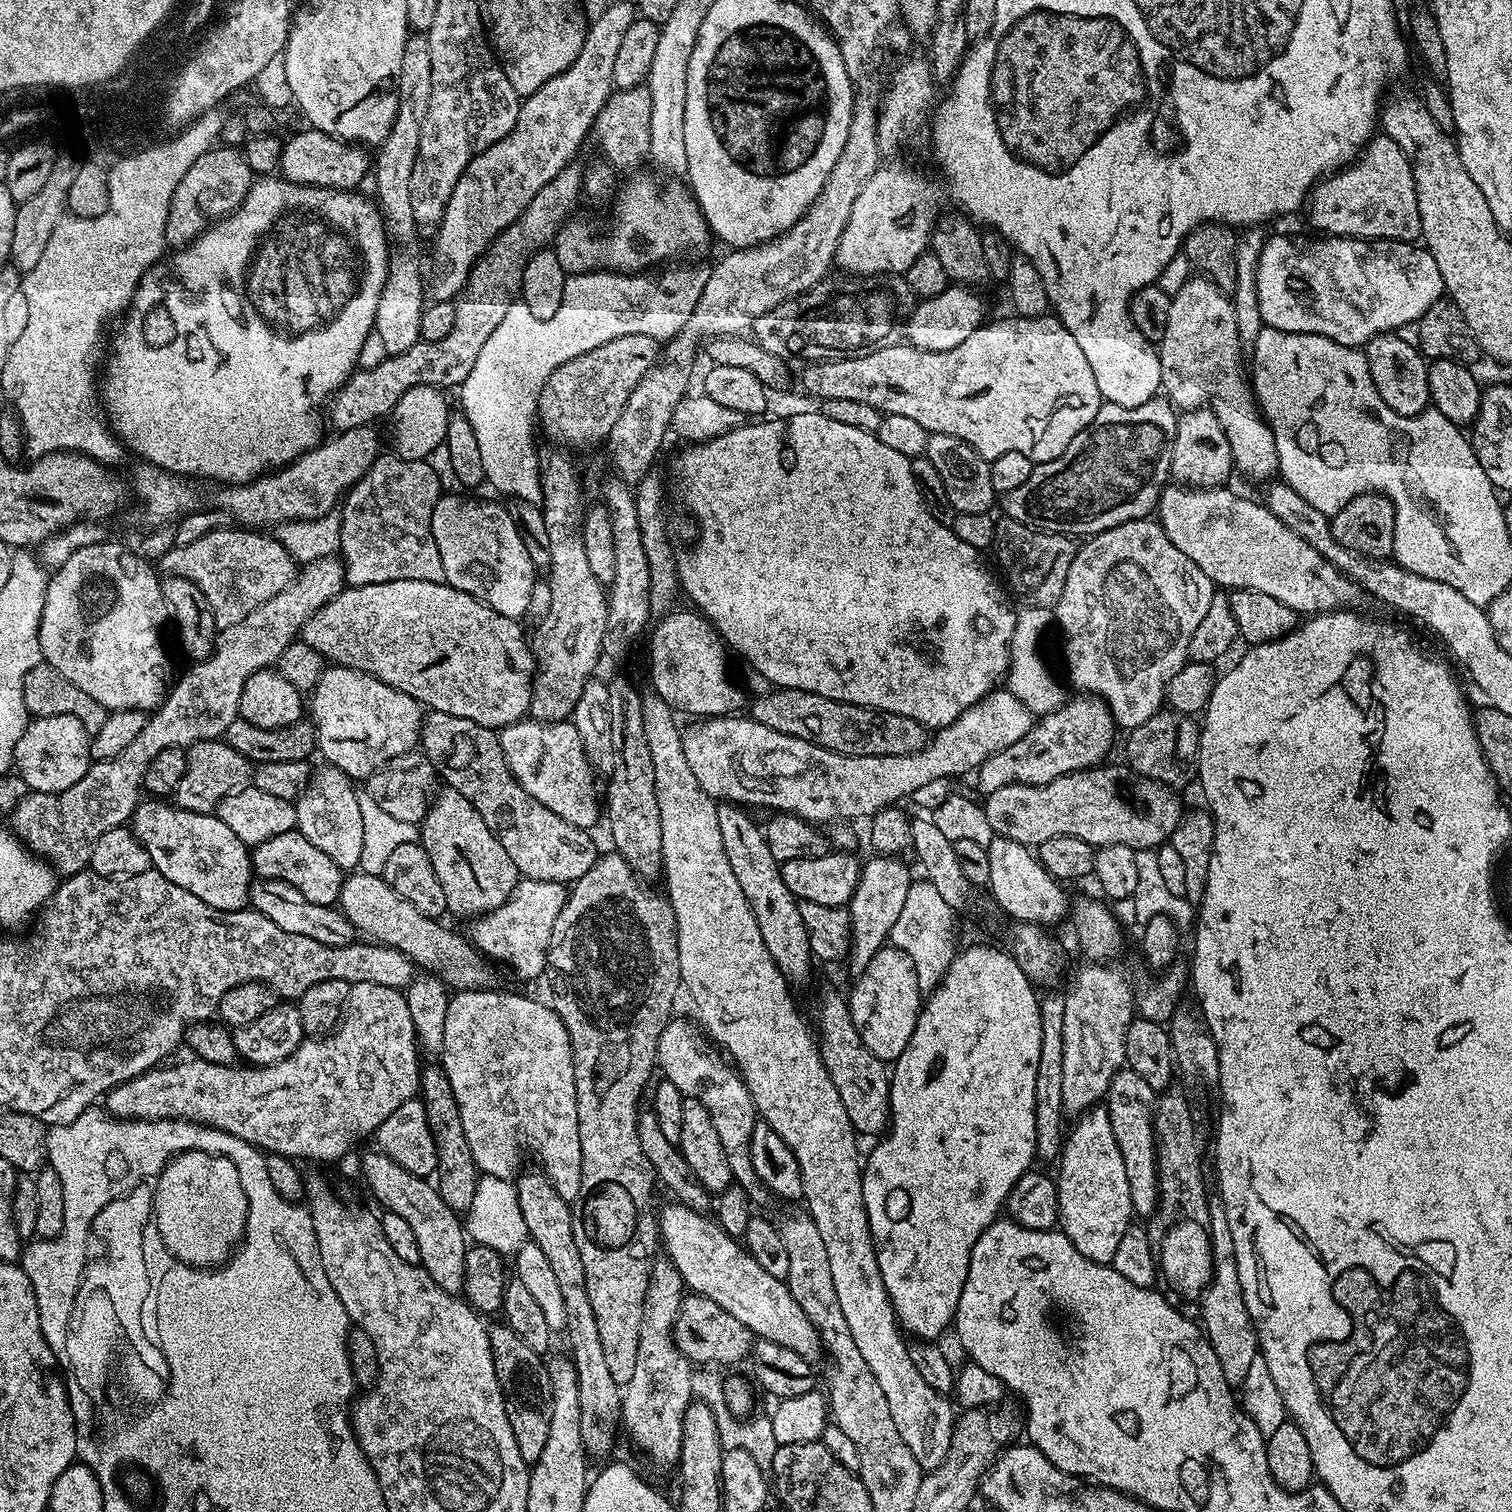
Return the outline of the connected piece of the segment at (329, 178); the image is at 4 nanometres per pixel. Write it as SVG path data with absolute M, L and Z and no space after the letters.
M305 127L305 132L283 141L278 172L291 184L309 184L315 188L335 188L338 192L359 189L364 175L370 172L370 156L358 144L350 144L314 127Z

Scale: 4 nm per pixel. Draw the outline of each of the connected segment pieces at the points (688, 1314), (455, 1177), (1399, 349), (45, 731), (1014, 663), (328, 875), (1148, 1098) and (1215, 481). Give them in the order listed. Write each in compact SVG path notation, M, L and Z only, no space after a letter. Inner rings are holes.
M695 1294L685 1295L678 1318L672 1327L672 1337L676 1348L689 1362L696 1366L716 1366L712 1364L736 1364L751 1357L754 1337L752 1331L734 1314L726 1314L718 1302ZM700 1364L700 1365L699 1365Z
M425 1065L421 1069L420 1099L426 1110L427 1124L431 1128L432 1137L436 1148L436 1185L440 1197L457 1214L467 1213L478 1193L479 1169L470 1154L469 1143L466 1142L466 1134L462 1129L461 1115L458 1114L457 1102L450 1087L450 1080L446 1078L441 1065Z
M1382 332L1368 341L1366 355L1370 366L1370 378L1386 406L1399 416L1416 416L1429 407L1432 395L1428 385L1428 365L1423 353L1415 343L1407 344L1403 335L1396 332Z
M74 714L35 717L18 738L15 771L33 792L61 792L78 782L90 767L89 734Z
M1025 607L1016 612L1016 625L1012 631L1012 643L1008 646L1008 670L1006 688L1029 708L1037 717L1043 718L1054 710L1058 710L1066 702L1066 695L1060 689L1052 668L1046 657L1040 653L1040 643L1044 640L1044 631L1053 623L1054 616L1047 608Z
M298 830L277 834L275 838L266 838L266 842L255 845L251 849L252 871L261 881L276 882L281 880L289 884L291 891L299 899L314 902L318 906L332 906L337 903L340 891L346 879L345 869L333 862L323 850L318 850L310 838L303 836Z
M1123 1067L1114 1074L1108 1087L1106 1107L1114 1128L1118 1150L1122 1150L1122 1163L1126 1166L1126 1179L1130 1181L1130 1202L1137 1217L1151 1217L1156 1211L1160 1188L1156 1184L1156 1134L1153 1128L1154 1105L1157 1093L1130 1067Z
M1190 408L1177 419L1170 476L1185 488L1222 488L1234 476L1230 444L1211 408Z

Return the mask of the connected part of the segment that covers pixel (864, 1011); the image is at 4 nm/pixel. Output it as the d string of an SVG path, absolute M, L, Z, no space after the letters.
M885 946L878 950L878 954L874 954L874 958L870 958L870 966L866 966L866 970L855 977L854 983L856 985L852 993L847 993L846 999L862 1042L870 1054L885 1062L895 1062L902 1050L906 1050L910 1034L914 1034L922 1007L914 963L904 950Z

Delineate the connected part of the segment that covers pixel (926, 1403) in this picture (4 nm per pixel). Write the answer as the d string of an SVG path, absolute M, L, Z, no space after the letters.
M645 691L643 697L642 722L646 743L650 746L650 759L654 762L654 794L658 794L658 814L662 818L662 880L668 883L666 895L676 915L678 962L683 987L686 992L688 988L692 995L705 1030L732 1055L731 1063L749 1088L759 1119L770 1125L774 1134L790 1146L794 1158L798 1158L804 1187L802 1200L808 1203L806 1211L814 1226L818 1226L818 1234L822 1234L826 1258L830 1261L834 1294L838 1294L838 1306L842 1306L846 1326L850 1326L850 1334L854 1334L854 1343L858 1345L862 1358L866 1358L870 1374L878 1378L878 1386L882 1386L882 1394L886 1394L890 1415L894 1417L898 1434L902 1434L902 1442L910 1446L910 1454L914 1454L921 1469L937 1468L950 1450L954 1427L953 1401L945 1393L927 1385L922 1374L918 1374L918 1366L914 1366L910 1358L896 1311L886 1294L872 1245L866 1206L862 1202L864 1174L862 1152L860 1156L860 1148L856 1145L858 1134L852 1128L850 1114L846 1114L846 1106L842 1106L842 1098L834 1082L830 1082L830 1074L820 1057L817 1037L809 1025L808 1028L804 1025L788 993L790 985L778 970L774 958L770 958L770 950L766 950L766 942L762 942L762 934L758 930L758 922L754 922L746 894L742 894L742 886L738 886L738 878L734 878L734 870L730 870L726 850L722 850L722 830L718 830L717 801L698 786L698 778L694 778L686 762L686 753L682 751L682 728L676 725L677 713L655 691Z

